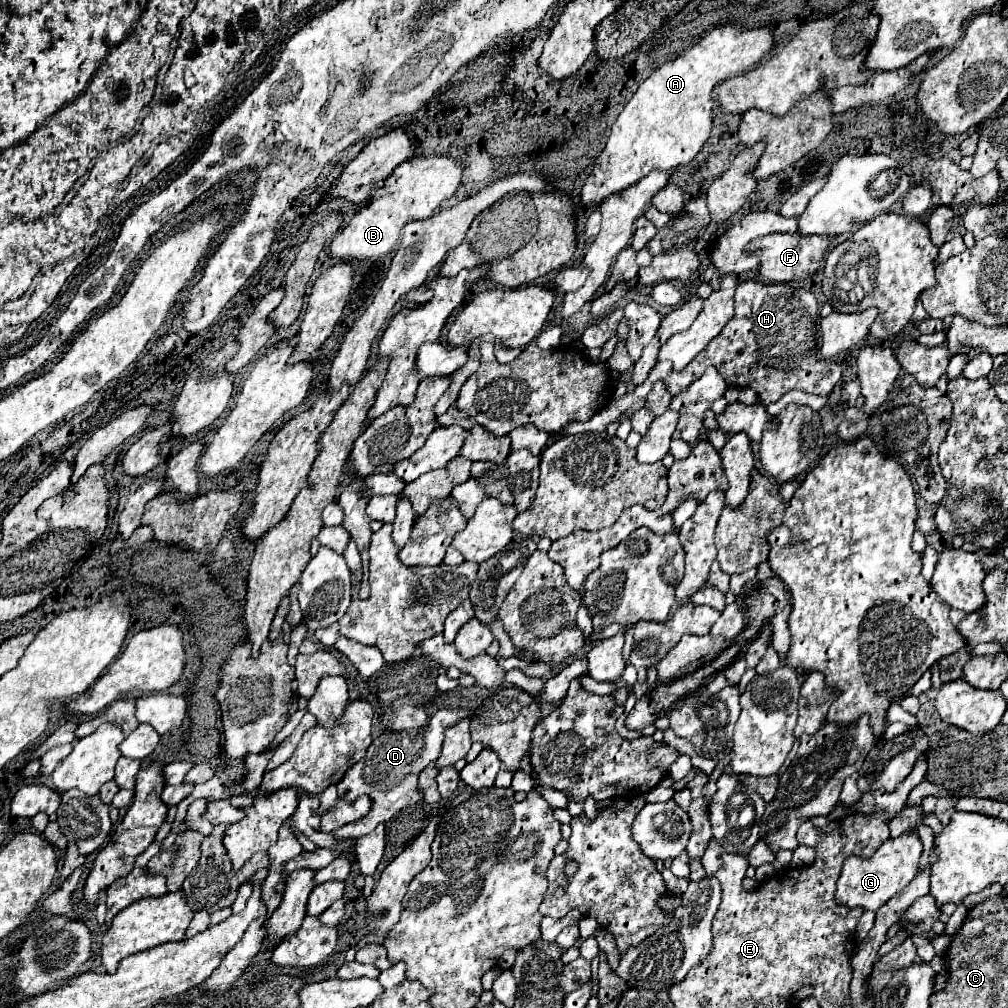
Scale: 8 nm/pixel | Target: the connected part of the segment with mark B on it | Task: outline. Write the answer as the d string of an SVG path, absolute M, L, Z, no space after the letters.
M412 157L400 163L386 179L384 185L374 189L364 205L352 221L340 229L330 243L330 257L338 261L366 261L380 259L392 251L398 243L402 229L410 221L428 219L440 207L442 201L450 199L460 185L462 167L450 157Z

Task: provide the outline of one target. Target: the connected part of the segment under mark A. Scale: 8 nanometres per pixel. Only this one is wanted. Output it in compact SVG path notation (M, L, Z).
M724 25L712 29L676 59L656 67L650 77L638 85L624 111L610 125L606 145L596 157L592 173L580 189L582 205L598 205L606 197L638 183L654 169L672 171L690 163L710 137L714 109L712 87L748 71L772 49L772 45L772 33L766 27L746 29Z

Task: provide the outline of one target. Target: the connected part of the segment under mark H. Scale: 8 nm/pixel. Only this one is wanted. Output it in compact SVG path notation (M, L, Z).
M748 279L740 281L734 303L736 313L726 323L726 329L722 329L718 339L710 341L710 345L684 371L672 371L664 377L672 395L702 377L710 365L720 371L728 385L754 389L764 405L774 403L790 389L826 397L840 383L840 365L818 357L818 305L812 293L786 283L758 283Z

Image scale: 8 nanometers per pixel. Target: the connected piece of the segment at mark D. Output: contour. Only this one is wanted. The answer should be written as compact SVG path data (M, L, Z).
M452 707L452 709L438 709L436 713L428 715L428 723L418 729L410 731L386 731L380 737L376 737L362 761L352 765L342 781L338 783L338 795L346 801L354 801L358 795L370 795L374 805L362 821L356 825L346 825L338 829L338 833L332 833L334 837L350 837L358 839L362 835L368 835L370 831L376 829L376 825L388 821L394 813L404 809L406 805L418 803L422 797L422 791L418 791L418 773L432 761L438 759L442 741L444 741L444 731L456 723L460 723L464 717L468 717L466 707Z

